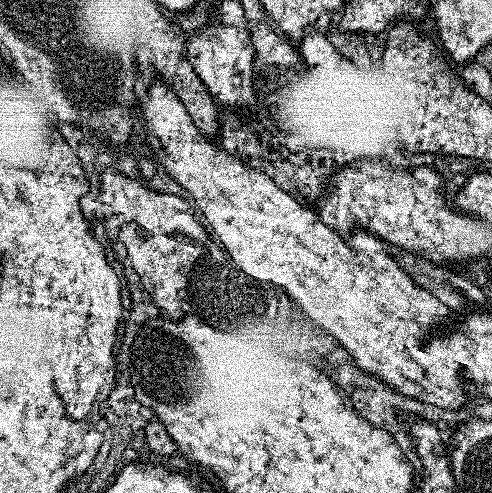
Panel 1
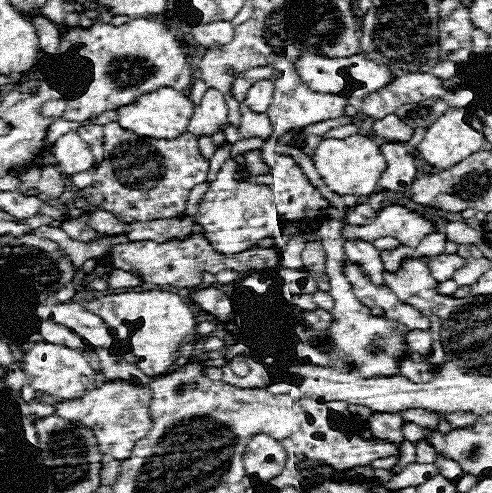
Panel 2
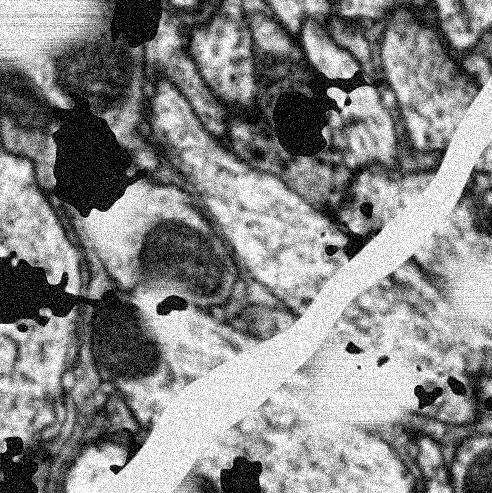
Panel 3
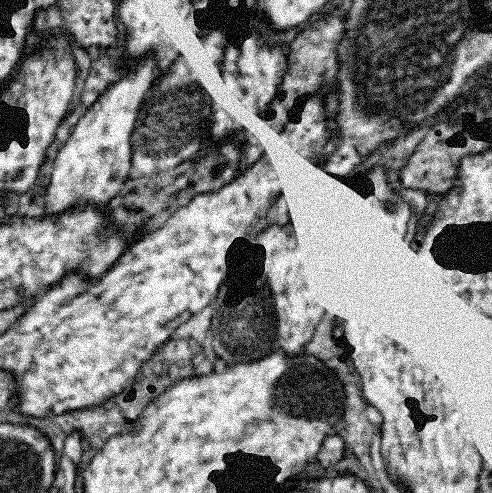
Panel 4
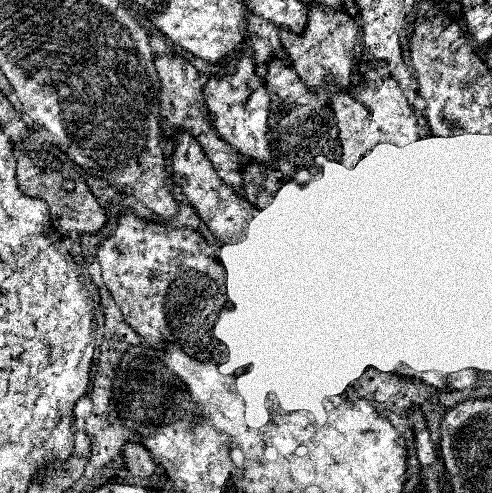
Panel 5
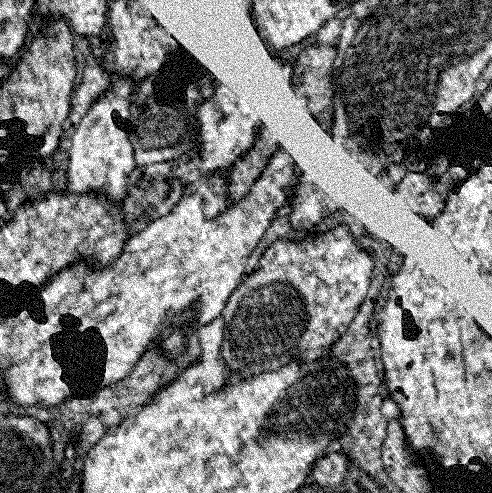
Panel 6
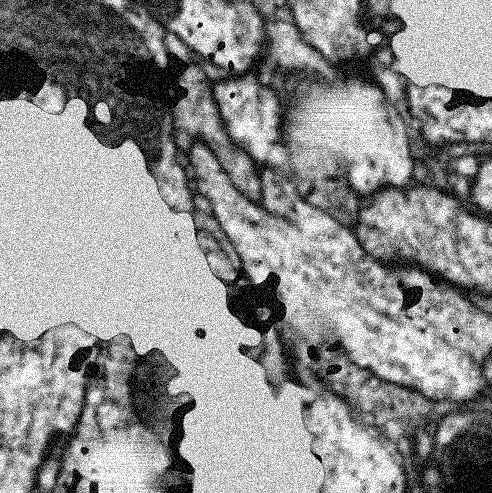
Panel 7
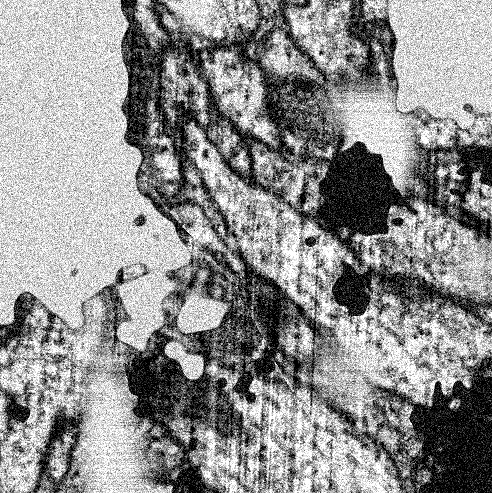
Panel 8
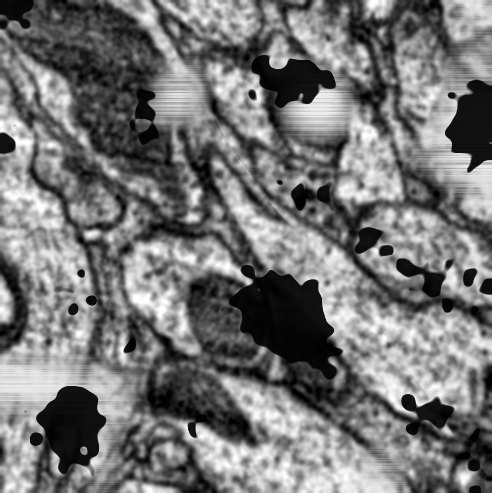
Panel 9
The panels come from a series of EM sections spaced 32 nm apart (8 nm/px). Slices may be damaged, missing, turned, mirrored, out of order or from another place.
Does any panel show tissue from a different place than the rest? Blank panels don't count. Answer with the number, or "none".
2

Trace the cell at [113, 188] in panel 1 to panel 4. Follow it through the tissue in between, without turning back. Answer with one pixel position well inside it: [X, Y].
[274, 296]

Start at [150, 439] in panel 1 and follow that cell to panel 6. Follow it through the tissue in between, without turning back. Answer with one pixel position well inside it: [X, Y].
[328, 471]

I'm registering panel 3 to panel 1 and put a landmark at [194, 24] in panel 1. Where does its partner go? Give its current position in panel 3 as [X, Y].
[195, 15]

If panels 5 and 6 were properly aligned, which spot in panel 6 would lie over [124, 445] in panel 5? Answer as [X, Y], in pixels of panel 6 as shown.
[348, 451]

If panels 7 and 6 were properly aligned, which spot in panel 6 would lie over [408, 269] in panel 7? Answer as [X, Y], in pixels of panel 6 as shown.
[69, 284]

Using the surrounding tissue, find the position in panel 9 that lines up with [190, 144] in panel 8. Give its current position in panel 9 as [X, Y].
[212, 170]

